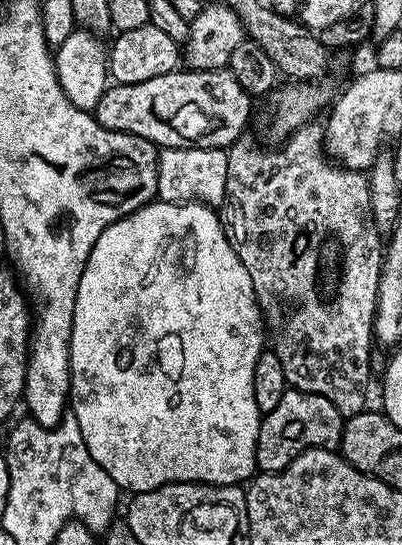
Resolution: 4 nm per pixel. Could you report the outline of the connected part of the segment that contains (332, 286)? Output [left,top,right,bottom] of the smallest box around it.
[221,123,385,418]

